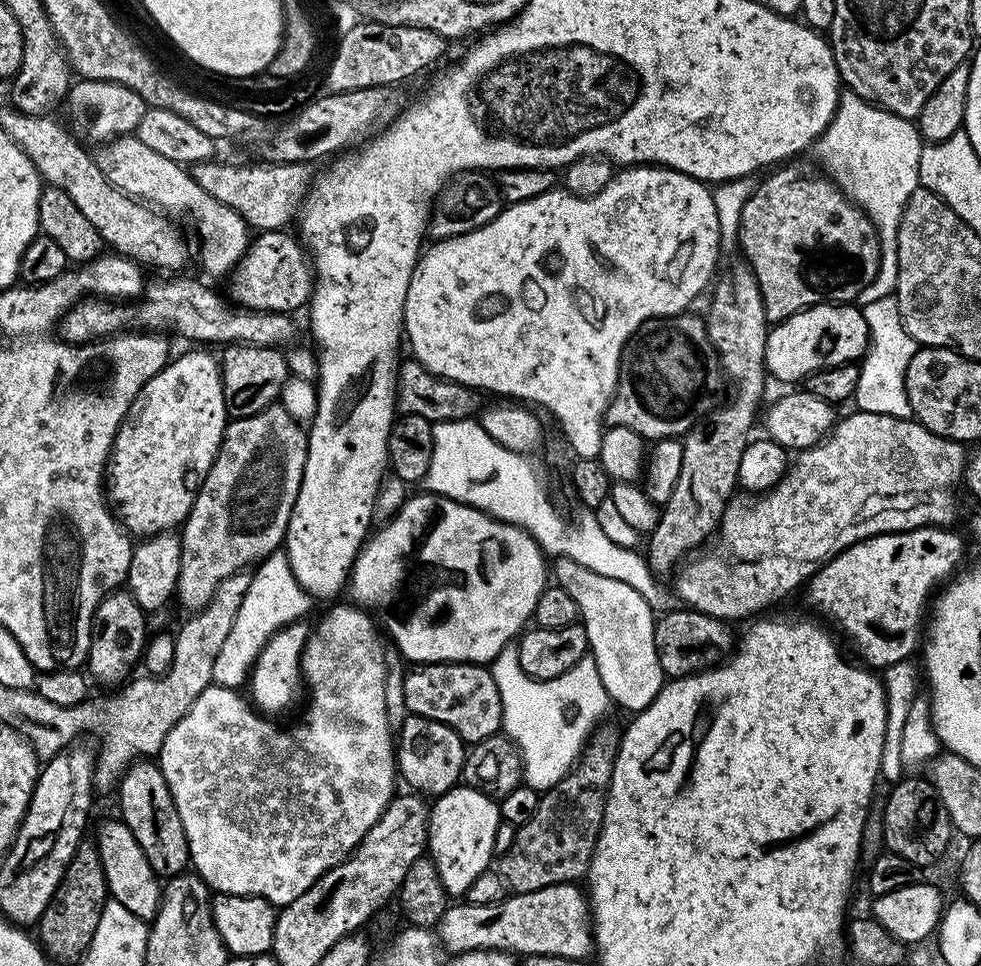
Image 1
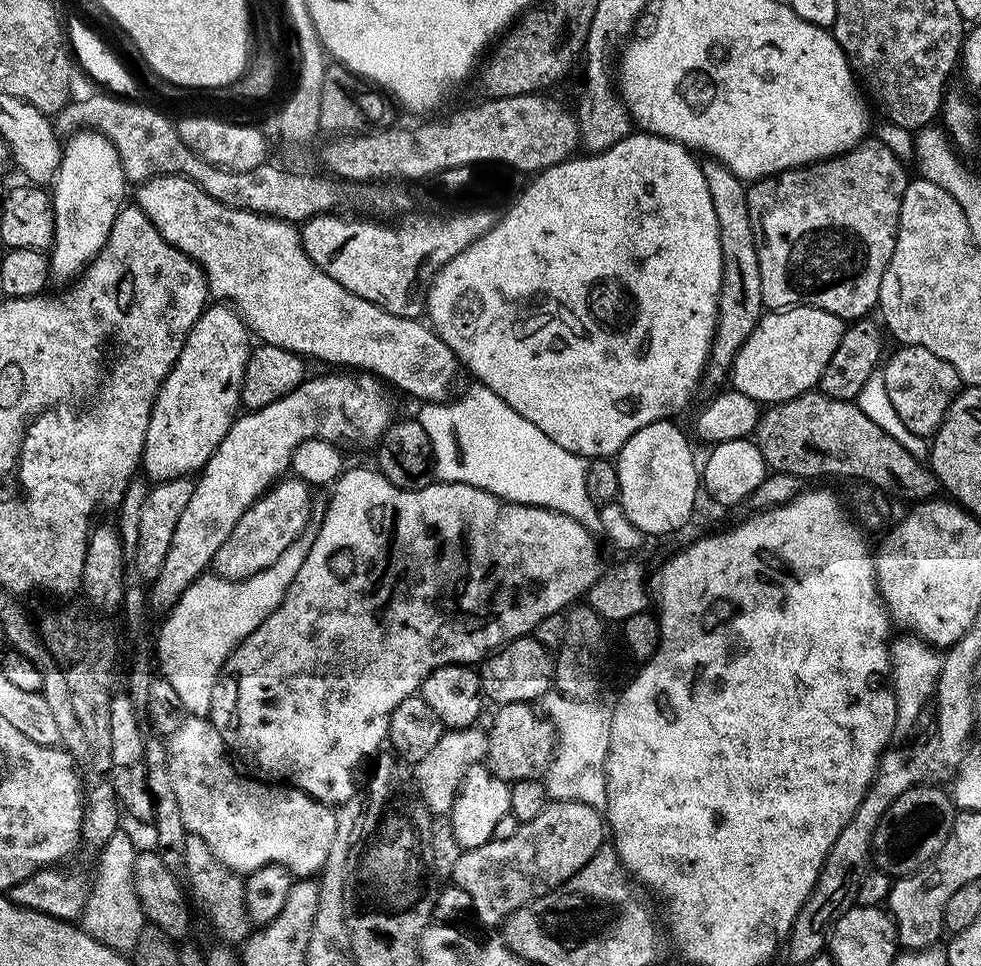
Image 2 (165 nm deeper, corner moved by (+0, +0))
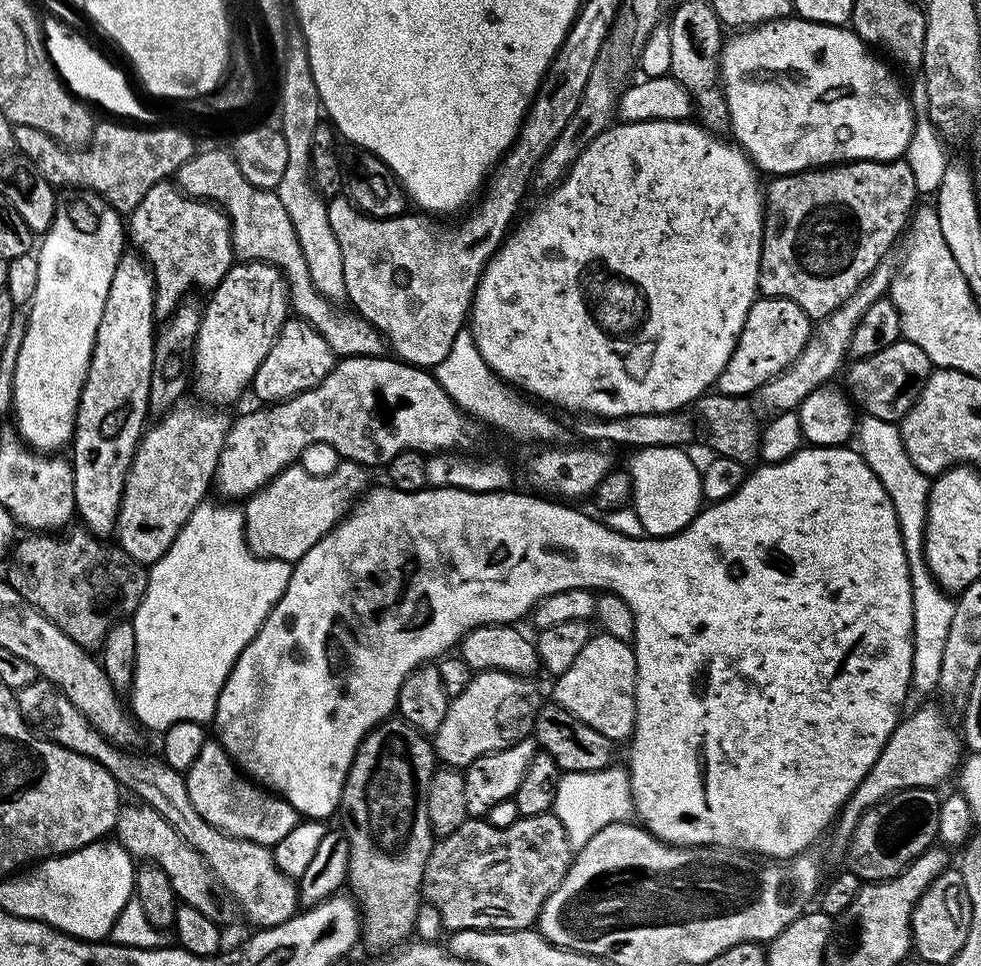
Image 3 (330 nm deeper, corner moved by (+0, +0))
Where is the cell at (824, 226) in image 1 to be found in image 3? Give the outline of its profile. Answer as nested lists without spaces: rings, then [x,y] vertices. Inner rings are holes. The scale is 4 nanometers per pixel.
[[[904,158],[898,160],[853,160],[777,176],[764,197],[764,241],[758,265],[759,295],[789,300],[813,321],[826,318],[858,290],[858,286],[889,255],[892,243],[907,229],[917,207],[914,174]]]

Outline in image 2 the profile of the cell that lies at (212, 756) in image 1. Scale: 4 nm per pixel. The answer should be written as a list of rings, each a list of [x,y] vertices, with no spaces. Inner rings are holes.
[[[189,715],[189,720],[181,719],[176,725],[176,731],[167,737],[169,752],[169,768],[171,785],[174,788],[175,797],[178,800],[178,807],[182,814],[182,822],[185,824],[187,835],[202,838],[202,842],[206,842],[206,846],[210,846],[210,850],[214,854],[214,858],[218,858],[218,862],[222,862],[232,872],[237,874],[249,874],[258,871],[260,867],[267,864],[281,864],[286,871],[290,872],[296,878],[312,878],[323,869],[326,862],[326,856],[330,853],[330,846],[333,845],[335,832],[335,811],[323,800],[317,800],[313,796],[309,796],[303,788],[299,786],[291,786],[292,788],[283,788],[283,783],[272,782],[276,784],[263,784],[260,780],[255,780],[252,776],[243,776],[238,769],[232,765],[232,760],[228,757],[228,748],[224,745],[224,736],[209,721],[210,719],[203,716]]]

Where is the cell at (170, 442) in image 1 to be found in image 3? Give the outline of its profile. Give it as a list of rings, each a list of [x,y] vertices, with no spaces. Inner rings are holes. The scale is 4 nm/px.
[[[245,260],[233,263],[232,268],[222,278],[217,288],[211,289],[208,305],[205,303],[200,317],[194,349],[194,390],[199,399],[208,406],[228,406],[239,398],[251,385],[262,358],[270,354],[270,346],[278,338],[284,321],[289,319],[288,284],[284,273],[273,264],[263,264],[260,260]]]

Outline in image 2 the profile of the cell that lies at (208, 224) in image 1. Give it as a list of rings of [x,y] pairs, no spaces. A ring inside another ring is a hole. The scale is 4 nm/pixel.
[[[182,175],[151,177],[135,190],[135,207],[144,211],[146,218],[150,218],[158,234],[162,234],[170,246],[177,248],[192,263],[200,265],[209,293],[234,306],[245,325],[255,335],[257,332],[263,343],[291,348],[305,357],[317,356],[328,364],[356,364],[361,360],[381,377],[384,375],[386,379],[393,380],[402,391],[417,396],[420,402],[444,402],[453,395],[458,361],[450,346],[446,346],[446,342],[442,342],[442,338],[423,319],[395,316],[366,298],[358,298],[358,294],[328,277],[308,257],[300,240],[300,228],[295,223],[246,209],[228,208]]]

